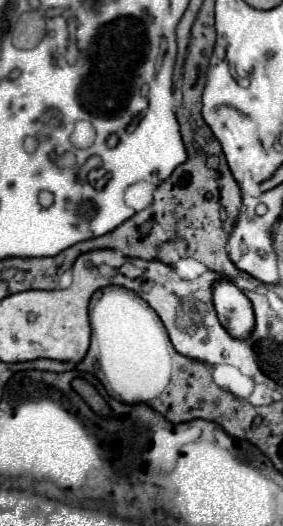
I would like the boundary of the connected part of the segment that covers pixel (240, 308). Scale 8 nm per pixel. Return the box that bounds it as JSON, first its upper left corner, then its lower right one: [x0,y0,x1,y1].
[213,280,255,340]

